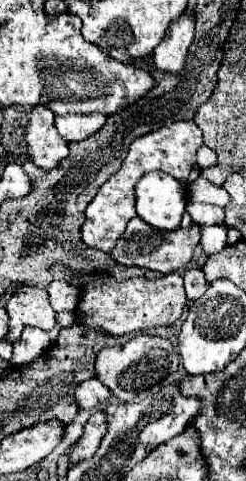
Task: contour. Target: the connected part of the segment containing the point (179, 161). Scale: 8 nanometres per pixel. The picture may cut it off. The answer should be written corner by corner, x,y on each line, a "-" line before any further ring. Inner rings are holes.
176,121
168,127
162,127
158,131
146,133
130,145
130,151
122,163
122,167
110,175
110,179
98,189
96,197
86,209
86,221
82,225
82,241
88,247
112,251
116,247
116,241
124,233
128,221
134,217
134,185
146,171
166,171
174,175
176,179
182,179
182,183
192,183
200,175
200,167
196,163
196,153
202,147
202,131
194,121

